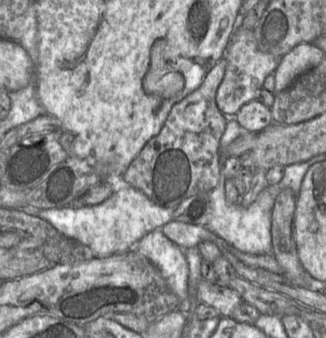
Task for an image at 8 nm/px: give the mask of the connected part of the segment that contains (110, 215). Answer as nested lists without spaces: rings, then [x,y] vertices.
[[[122,181],[115,182],[115,191],[105,201],[91,206],[77,205],[50,209],[21,208],[52,224],[60,233],[91,249],[95,257],[121,254],[134,248],[141,238],[173,219],[174,208],[160,207],[141,191]]]

